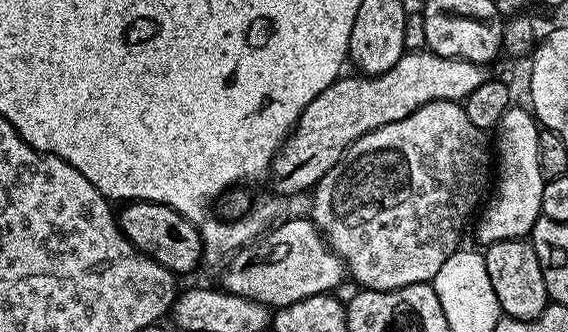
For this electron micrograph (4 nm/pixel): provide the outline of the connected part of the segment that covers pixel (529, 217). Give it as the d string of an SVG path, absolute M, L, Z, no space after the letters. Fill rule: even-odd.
M509 105L494 128L494 187L496 196L483 204L476 223L476 239L480 245L510 241L531 236L534 221L542 218L542 189L544 174L538 161L538 137L541 128L524 107Z

